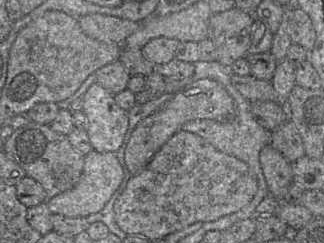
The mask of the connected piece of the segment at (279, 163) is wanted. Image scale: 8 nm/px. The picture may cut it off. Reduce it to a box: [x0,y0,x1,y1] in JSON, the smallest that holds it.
[259,144,292,202]

